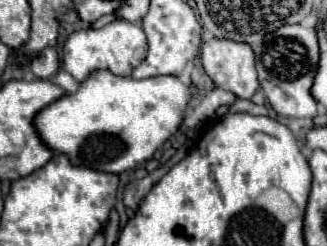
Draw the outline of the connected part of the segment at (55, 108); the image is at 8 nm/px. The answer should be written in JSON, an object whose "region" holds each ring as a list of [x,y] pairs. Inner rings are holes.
{"region":[[[106,70],[92,72],[74,94],[66,94],[38,112],[34,124],[44,144],[54,152],[70,156],[72,164],[88,166],[102,172],[120,174],[150,160],[154,152],[182,126],[186,110],[194,98],[192,84],[182,82],[178,76],[154,76],[146,80],[134,80],[128,76],[114,76]]]}

